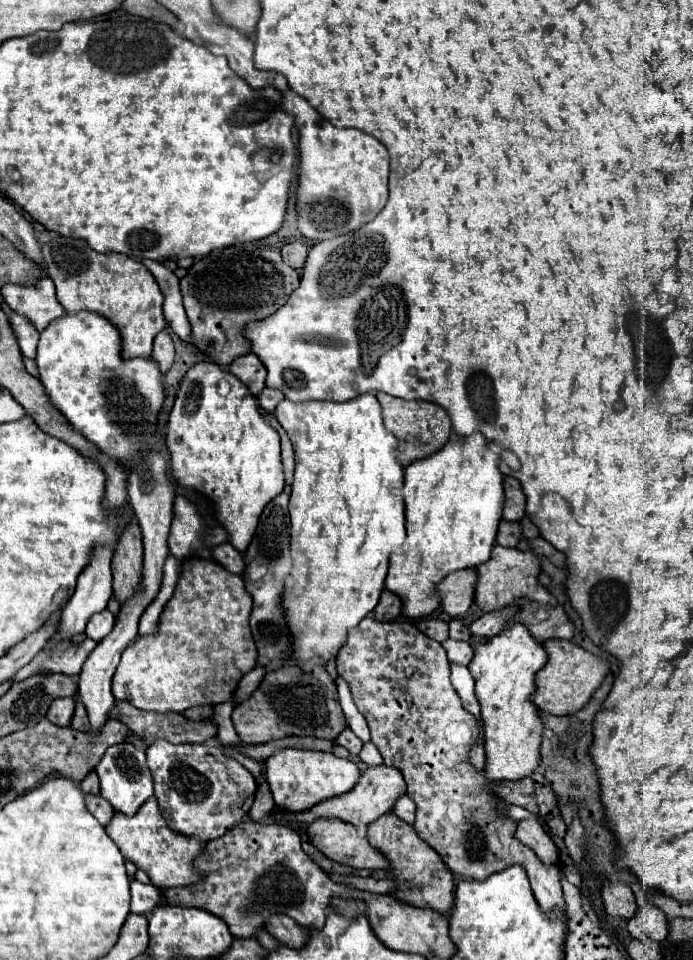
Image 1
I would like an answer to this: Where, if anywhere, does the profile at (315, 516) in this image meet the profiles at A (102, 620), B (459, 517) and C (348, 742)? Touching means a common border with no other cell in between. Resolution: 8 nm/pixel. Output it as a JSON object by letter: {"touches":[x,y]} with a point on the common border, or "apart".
{"A":"apart","B":{"touches":[404,527]},"C":"apart"}

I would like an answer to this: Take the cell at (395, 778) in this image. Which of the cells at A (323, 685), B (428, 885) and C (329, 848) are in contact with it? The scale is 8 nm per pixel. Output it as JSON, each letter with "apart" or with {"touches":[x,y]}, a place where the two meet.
{"A":"apart","B":{"touches":[377,818]},"C":{"touches":[333,817]}}

